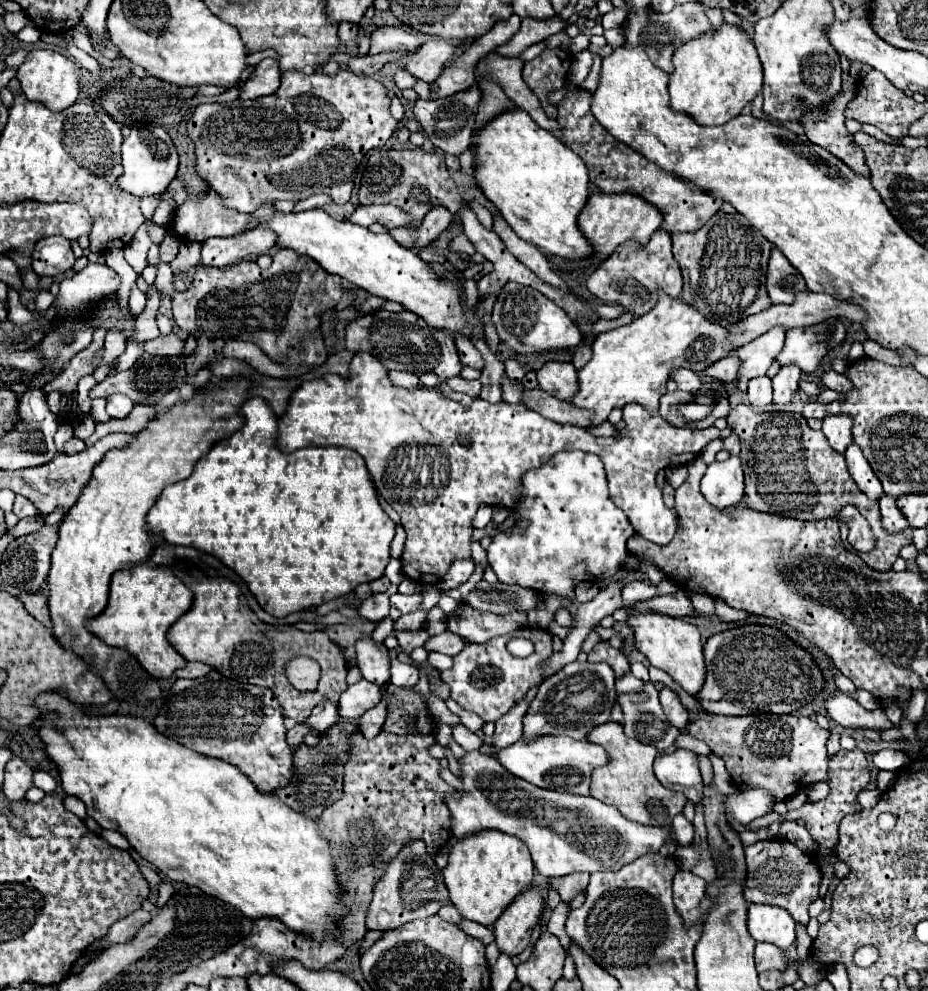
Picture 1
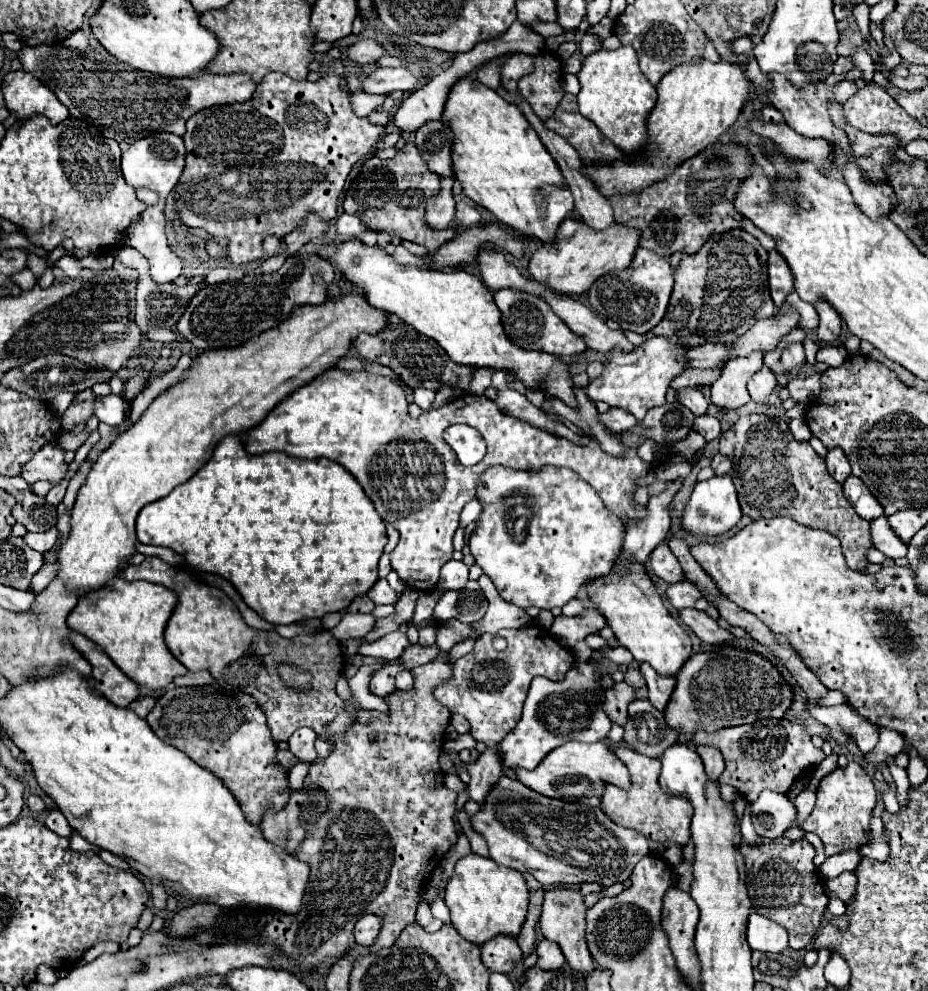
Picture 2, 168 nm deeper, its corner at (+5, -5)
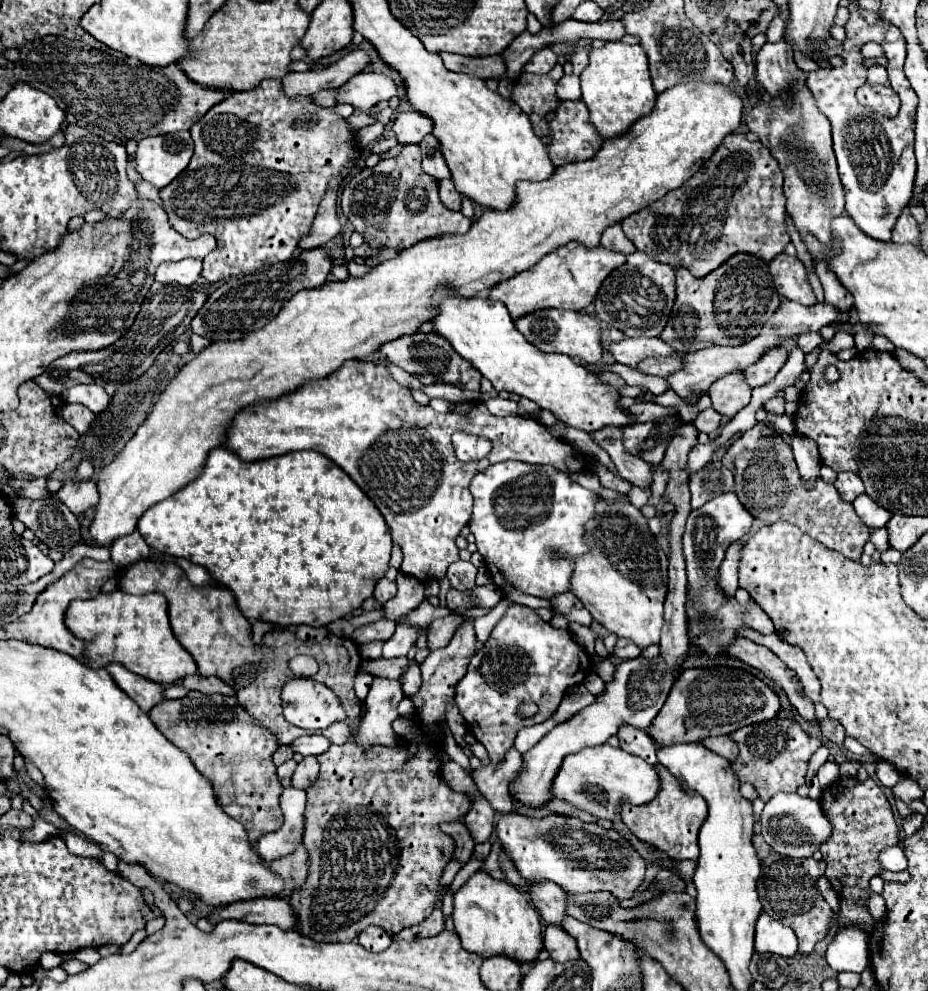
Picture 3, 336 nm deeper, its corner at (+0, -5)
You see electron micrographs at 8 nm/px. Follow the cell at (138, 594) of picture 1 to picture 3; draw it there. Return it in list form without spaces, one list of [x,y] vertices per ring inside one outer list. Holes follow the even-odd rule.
[[[114,591],[114,593],[98,593],[94,599],[88,599],[88,601],[76,599],[66,609],[64,625],[68,627],[68,631],[74,637],[84,641],[84,647],[86,647],[84,661],[92,669],[102,669],[110,663],[120,663],[128,671],[132,671],[144,679],[162,683],[162,685],[176,683],[198,671],[192,655],[178,643],[178,639],[172,633],[172,627],[168,621],[168,603],[166,603],[164,595],[160,595],[160,593],[148,593],[148,595],[136,597],[136,595],[122,593],[122,591]]]

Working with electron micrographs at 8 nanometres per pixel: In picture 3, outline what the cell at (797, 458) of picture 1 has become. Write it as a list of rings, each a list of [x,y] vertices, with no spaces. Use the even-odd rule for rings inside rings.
[[[756,423],[750,431],[746,431],[740,439],[732,443],[722,463],[734,473],[734,493],[752,517],[762,519],[766,523],[790,521],[826,547],[836,549],[838,553],[854,561],[860,559],[862,547],[870,537],[870,529],[858,519],[850,503],[840,501],[840,495],[834,485],[828,485],[818,479],[814,489],[804,487],[804,481],[800,479],[796,461],[792,457],[792,449],[774,429]]]

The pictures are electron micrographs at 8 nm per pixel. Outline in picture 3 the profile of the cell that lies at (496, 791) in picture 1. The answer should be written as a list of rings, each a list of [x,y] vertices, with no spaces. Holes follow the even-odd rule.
[[[508,813],[502,815],[496,833],[500,827],[500,841],[504,845],[504,851],[510,855],[514,865],[518,867],[520,875],[532,881],[552,881],[560,885],[566,893],[590,893],[590,891],[608,891],[616,899],[630,899],[634,891],[640,887],[644,881],[644,871],[646,871],[646,861],[618,835],[614,829],[602,829],[592,823],[582,823],[576,817],[562,817],[562,815],[548,815],[544,819],[534,819],[518,813]]]

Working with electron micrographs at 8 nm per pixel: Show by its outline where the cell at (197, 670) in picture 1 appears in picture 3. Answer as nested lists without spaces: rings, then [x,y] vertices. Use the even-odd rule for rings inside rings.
[[[190,675],[182,681],[186,689],[194,689],[200,693],[222,693],[222,695],[234,695],[234,689],[220,681],[218,677],[202,677],[202,675]]]

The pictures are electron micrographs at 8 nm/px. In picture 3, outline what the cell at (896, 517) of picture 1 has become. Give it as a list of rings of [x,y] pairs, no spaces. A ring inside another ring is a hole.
[[[882,527],[882,529],[876,529],[870,533],[870,541],[876,545],[878,551],[886,551],[890,547],[888,543],[888,531]]]

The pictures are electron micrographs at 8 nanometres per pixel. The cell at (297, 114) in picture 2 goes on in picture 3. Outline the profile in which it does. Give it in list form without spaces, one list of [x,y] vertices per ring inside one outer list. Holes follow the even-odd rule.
[[[266,79],[246,93],[232,93],[194,123],[190,133],[194,139],[192,161],[186,171],[160,189],[160,199],[172,229],[182,237],[198,239],[204,233],[216,237],[216,249],[204,257],[202,279],[206,283],[290,259],[300,237],[308,233],[316,217],[330,177],[338,175],[356,151],[356,133],[334,113],[334,107],[322,109],[310,97],[288,99],[282,95],[280,79]]]

